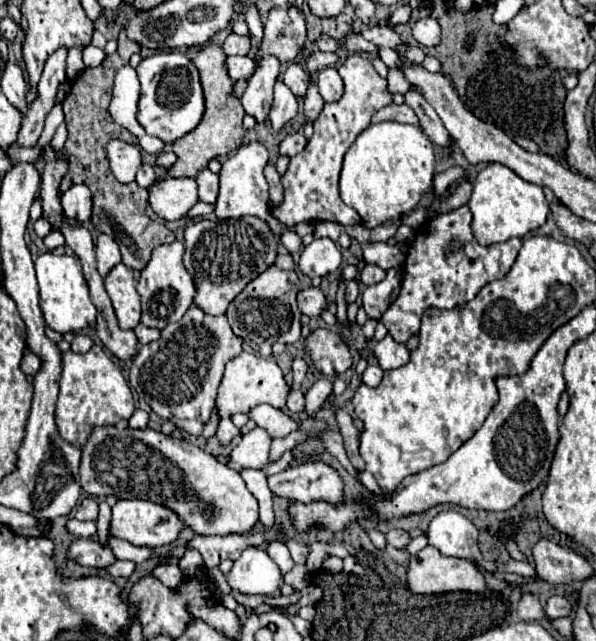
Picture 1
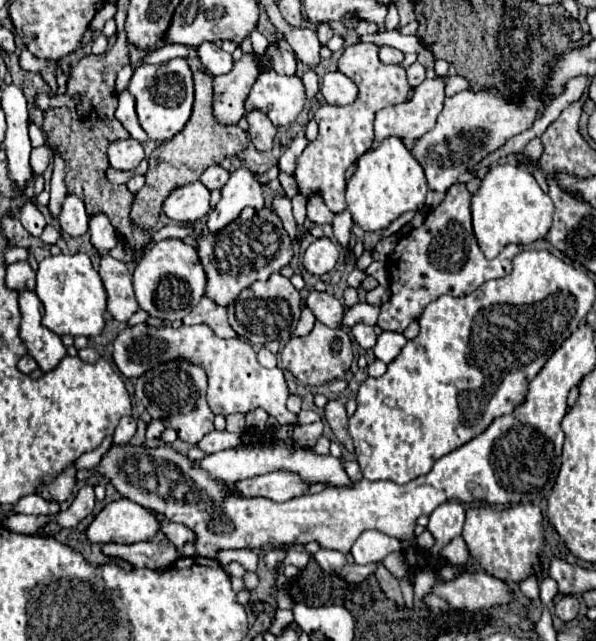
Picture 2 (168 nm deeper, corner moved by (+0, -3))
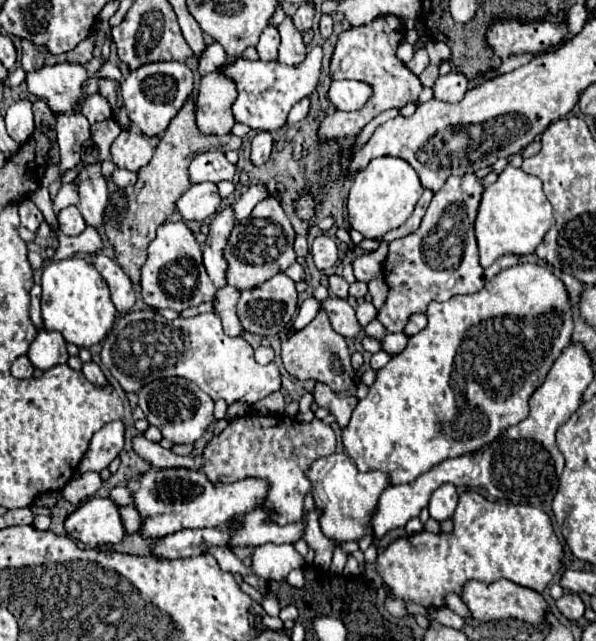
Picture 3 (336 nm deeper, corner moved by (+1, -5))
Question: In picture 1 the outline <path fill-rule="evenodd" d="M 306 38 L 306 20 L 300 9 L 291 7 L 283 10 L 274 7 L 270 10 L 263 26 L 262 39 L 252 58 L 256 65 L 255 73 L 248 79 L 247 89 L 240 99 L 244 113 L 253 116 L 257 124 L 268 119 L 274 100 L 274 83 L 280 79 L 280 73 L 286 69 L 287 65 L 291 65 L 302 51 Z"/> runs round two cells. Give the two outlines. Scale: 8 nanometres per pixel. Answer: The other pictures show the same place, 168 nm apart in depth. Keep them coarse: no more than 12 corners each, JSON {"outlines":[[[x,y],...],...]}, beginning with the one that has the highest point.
{"outlines":[[[274,7],[252,58],[274,57],[286,69],[302,51],[300,9]],[[265,57],[241,95],[244,113],[257,124],[268,119],[274,83],[277,58]]]}

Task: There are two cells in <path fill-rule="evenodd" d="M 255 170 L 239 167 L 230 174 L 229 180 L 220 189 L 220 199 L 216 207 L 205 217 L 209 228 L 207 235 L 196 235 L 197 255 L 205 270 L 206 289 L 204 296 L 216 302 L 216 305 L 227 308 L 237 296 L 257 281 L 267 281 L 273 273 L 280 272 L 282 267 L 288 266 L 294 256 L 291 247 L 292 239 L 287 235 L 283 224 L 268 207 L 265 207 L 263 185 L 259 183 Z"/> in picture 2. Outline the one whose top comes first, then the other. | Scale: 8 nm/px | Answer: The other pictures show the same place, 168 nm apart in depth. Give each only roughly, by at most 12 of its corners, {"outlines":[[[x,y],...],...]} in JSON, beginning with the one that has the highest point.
{"outlines":[[[248,167],[230,174],[204,219],[210,233],[245,208],[265,207],[263,185]],[[268,207],[196,235],[204,296],[227,308],[294,256]]]}

